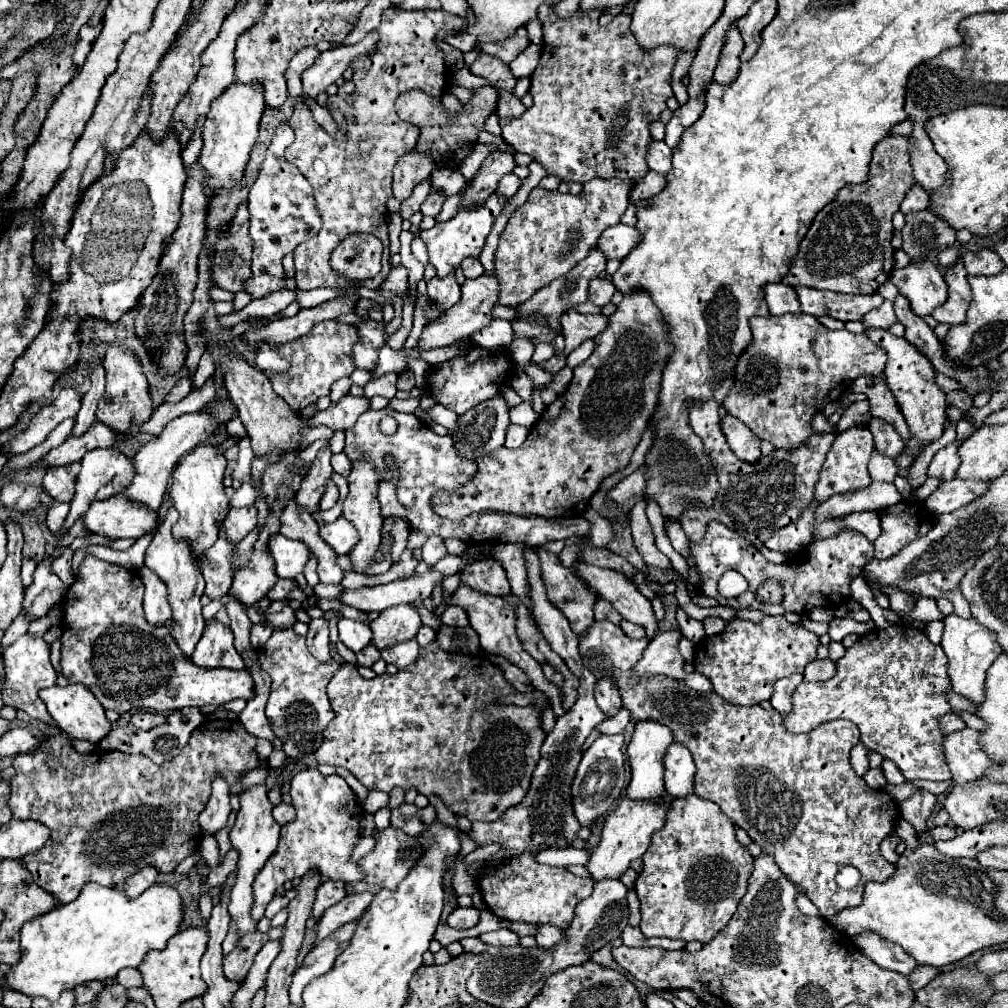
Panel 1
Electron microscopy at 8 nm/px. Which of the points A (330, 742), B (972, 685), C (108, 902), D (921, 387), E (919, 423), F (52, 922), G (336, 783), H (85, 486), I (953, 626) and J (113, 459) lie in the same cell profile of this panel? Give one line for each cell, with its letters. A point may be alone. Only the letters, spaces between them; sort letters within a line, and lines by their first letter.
A
B I
C F
D E
G
H J

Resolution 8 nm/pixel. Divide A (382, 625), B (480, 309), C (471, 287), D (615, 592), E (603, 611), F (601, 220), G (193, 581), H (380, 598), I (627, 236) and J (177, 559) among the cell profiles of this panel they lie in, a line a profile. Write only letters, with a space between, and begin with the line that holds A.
A
B C
D
E
F
G J
H
I

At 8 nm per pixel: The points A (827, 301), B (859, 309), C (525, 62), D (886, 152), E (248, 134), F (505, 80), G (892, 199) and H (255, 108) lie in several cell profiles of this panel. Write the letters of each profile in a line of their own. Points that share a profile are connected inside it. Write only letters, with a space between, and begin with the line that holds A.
A B
C
D G
E H
F

